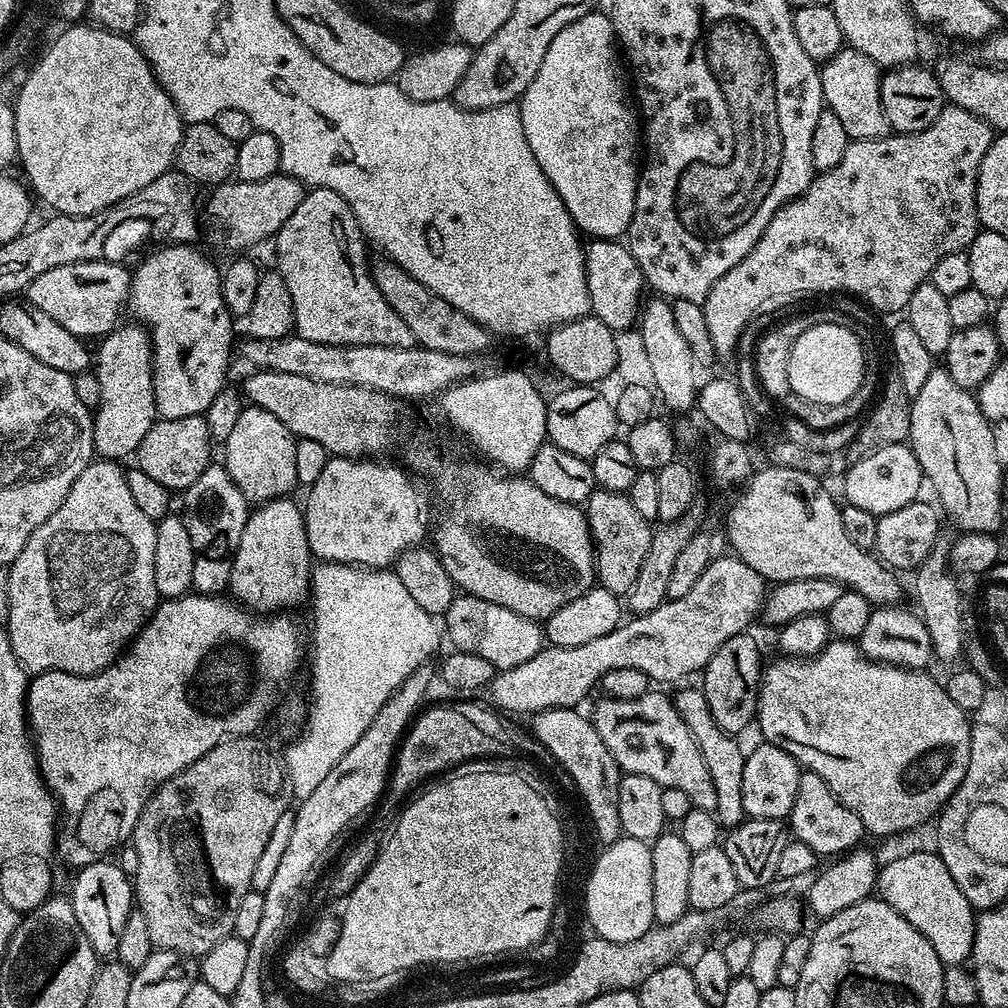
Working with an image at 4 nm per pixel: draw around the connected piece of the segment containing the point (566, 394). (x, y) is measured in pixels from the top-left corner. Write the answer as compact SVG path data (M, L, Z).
M564 386L556 397L548 400L546 414L547 439L557 444L562 450L574 454L580 459L591 461L602 450L602 446L617 439L618 425L613 401L592 386Z

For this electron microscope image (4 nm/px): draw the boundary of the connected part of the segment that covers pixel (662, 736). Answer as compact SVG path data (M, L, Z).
M649 690L638 698L600 698L596 704L596 713L590 719L595 724L602 742L606 742L606 750L614 758L614 762L624 774L646 774L654 778L661 788L682 790L686 798L690 798L692 807L715 813L718 806L718 793L714 791L714 782L710 782L710 770L706 770L706 762L702 758L702 750L698 750L698 742L694 742L694 734L686 730L686 722L678 718L678 710L671 699L668 700L660 692Z

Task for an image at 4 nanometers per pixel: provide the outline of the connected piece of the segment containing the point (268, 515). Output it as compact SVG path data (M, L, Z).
M292 498L268 500L253 507L231 562L230 592L245 609L276 614L284 610L280 608L292 608L303 600L305 603L310 596L314 557L306 538L303 507Z

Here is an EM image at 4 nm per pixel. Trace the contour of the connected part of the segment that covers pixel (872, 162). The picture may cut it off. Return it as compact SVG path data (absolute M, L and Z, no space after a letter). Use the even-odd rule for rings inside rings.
M946 106L938 118L925 132L906 132L903 134L889 134L880 137L879 140L853 140L849 143L846 154L842 154L842 162L834 166L828 172L819 173L813 179L812 185L807 188L801 196L791 200L788 204L783 204L770 220L770 226L758 238L754 250L734 266L710 290L710 294L704 299L704 313L706 314L706 326L710 330L710 338L714 342L714 350L717 357L724 358L737 351L741 343L740 335L748 328L748 323L763 310L767 304L772 304L775 300L784 300L787 296L804 296L807 292L849 292L852 296L861 296L868 304L873 304L880 312L896 312L907 309L910 302L910 294L918 290L931 277L934 266L946 258L946 254L951 252L963 252L978 231L978 221L976 218L976 183L978 182L978 172L982 166L982 158L986 158L986 150L990 150L994 139L994 130L985 120L970 114L970 110L962 110L955 106Z

